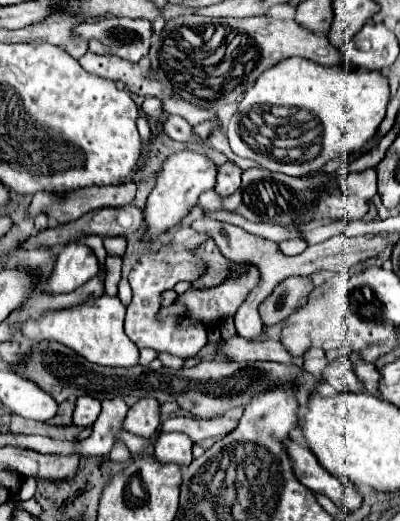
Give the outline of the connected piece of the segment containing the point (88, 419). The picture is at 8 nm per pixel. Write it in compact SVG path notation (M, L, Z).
M82 396L76 402L72 422L76 426L80 426L80 428L86 428L86 426L92 426L96 422L98 414L100 414L100 402L94 400L94 398L90 398L90 396Z

